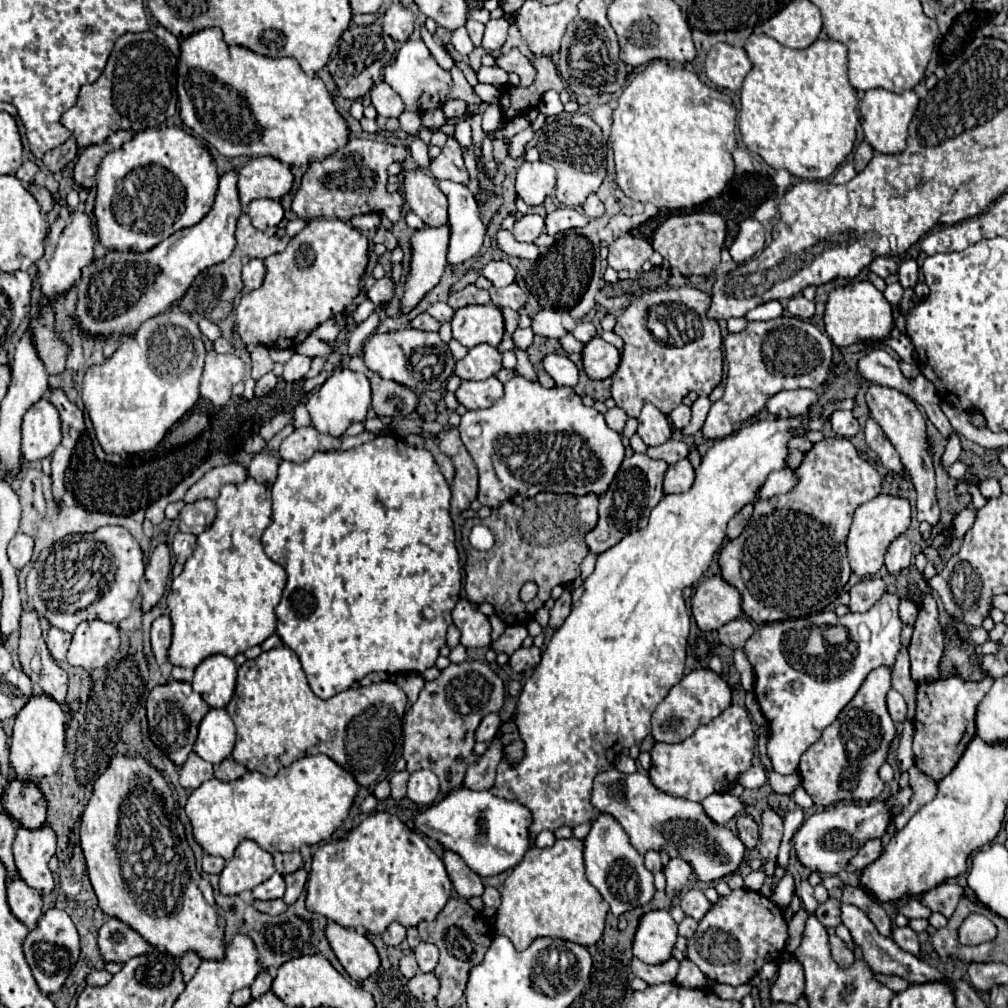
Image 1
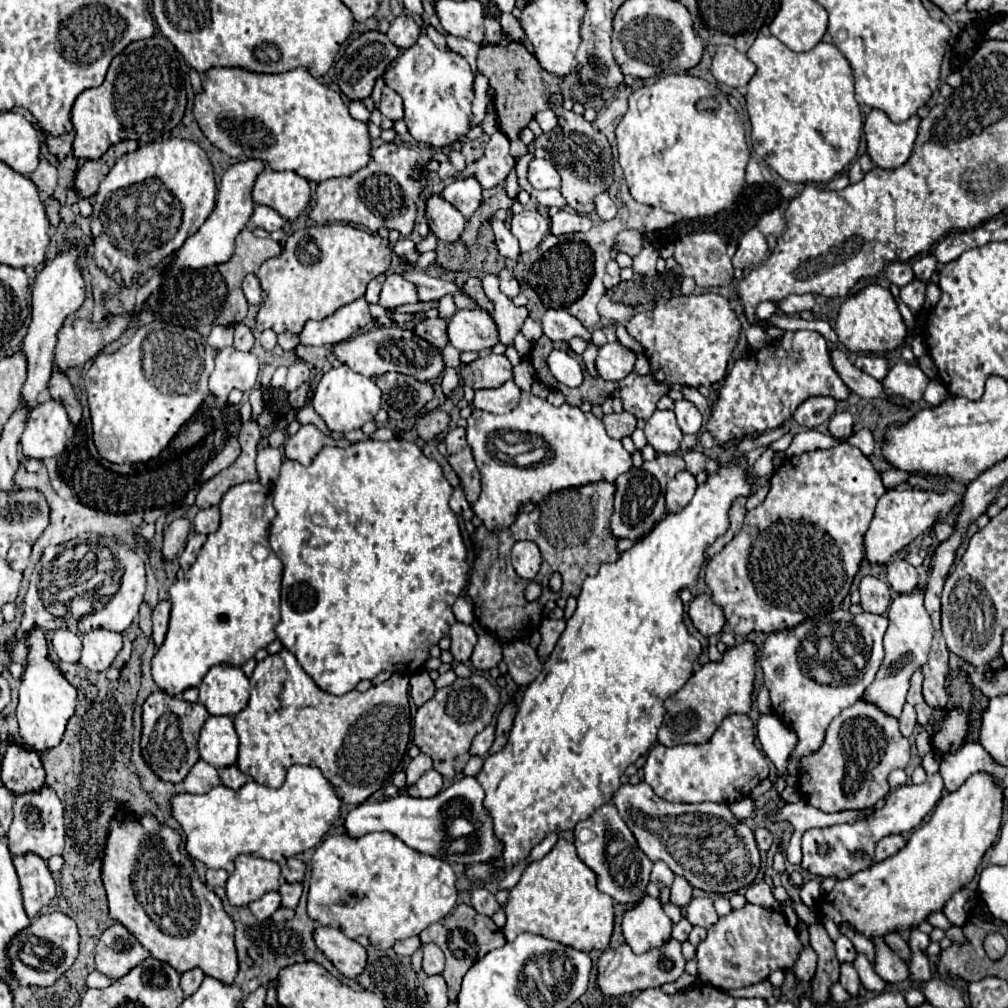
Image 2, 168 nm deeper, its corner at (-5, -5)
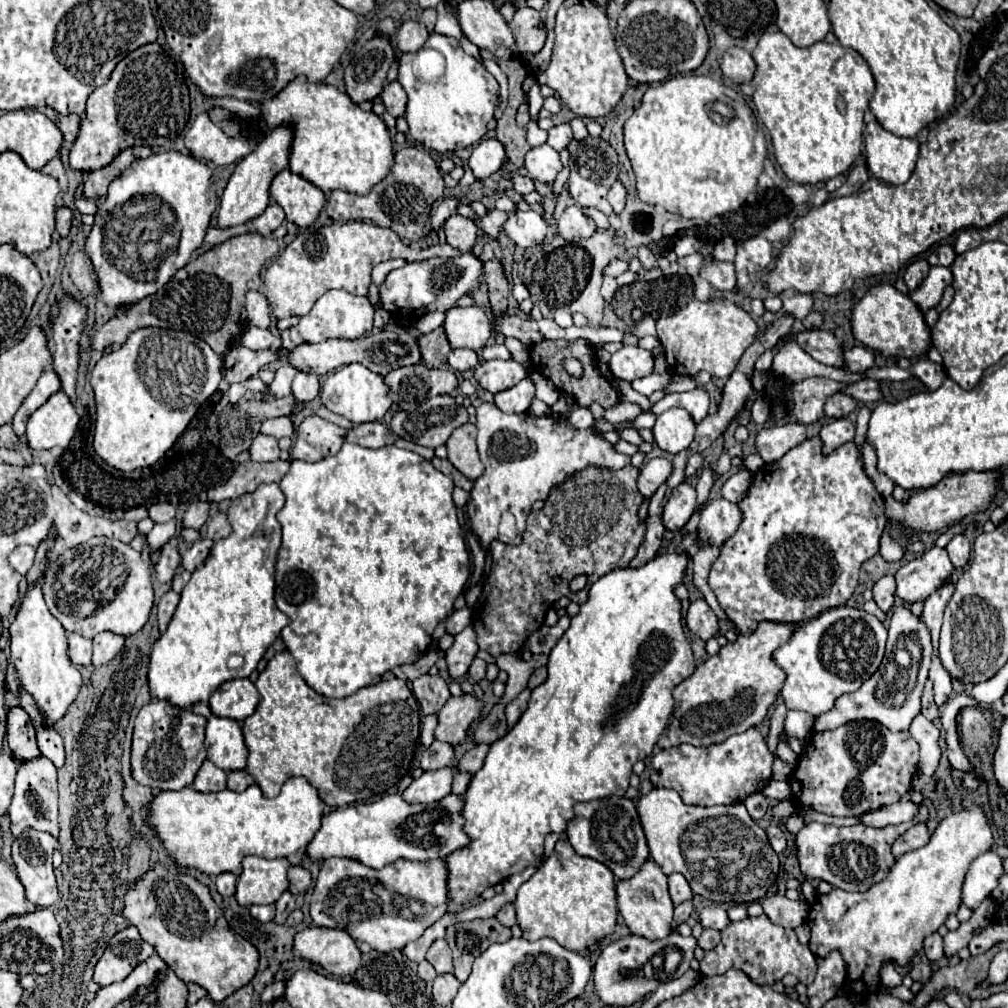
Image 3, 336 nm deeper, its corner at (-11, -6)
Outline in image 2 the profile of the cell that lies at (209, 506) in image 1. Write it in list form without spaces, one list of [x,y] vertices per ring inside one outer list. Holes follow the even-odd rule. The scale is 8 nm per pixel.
[[[219,506],[199,510],[193,520],[193,528],[197,534],[213,534],[219,528]]]

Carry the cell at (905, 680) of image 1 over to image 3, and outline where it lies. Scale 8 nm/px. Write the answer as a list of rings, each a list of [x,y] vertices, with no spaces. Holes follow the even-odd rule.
[[[927,681],[925,689],[923,689],[923,709],[921,709],[921,713],[929,721],[937,721],[939,719],[939,707],[933,701],[933,685],[931,685],[931,681]]]

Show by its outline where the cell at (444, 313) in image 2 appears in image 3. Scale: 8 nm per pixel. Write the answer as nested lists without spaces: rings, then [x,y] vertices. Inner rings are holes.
[[[427,313],[427,315],[423,315],[423,317],[417,319],[417,325],[415,327],[421,333],[429,333],[429,331],[437,329],[443,323],[443,319],[445,319],[445,313]]]

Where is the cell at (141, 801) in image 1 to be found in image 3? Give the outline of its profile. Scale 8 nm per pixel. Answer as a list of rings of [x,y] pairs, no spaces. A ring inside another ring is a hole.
[[[157,863],[155,869],[145,873],[125,893],[123,915],[139,929],[141,937],[155,947],[157,955],[181,981],[201,985],[215,1003],[221,1003],[255,977],[259,951],[229,929],[209,889],[187,873],[171,873]]]

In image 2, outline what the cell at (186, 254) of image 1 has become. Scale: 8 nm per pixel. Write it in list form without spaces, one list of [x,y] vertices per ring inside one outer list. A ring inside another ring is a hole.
[[[245,160],[229,166],[229,170],[223,174],[219,192],[217,192],[217,206],[211,212],[211,216],[205,220],[205,224],[185,240],[185,244],[171,256],[171,264],[167,266],[167,272],[175,270],[189,270],[189,268],[207,268],[213,264],[227,262],[235,252],[235,236],[245,228],[253,214],[253,200],[251,200],[251,188],[257,178],[257,174],[265,168],[261,160]]]

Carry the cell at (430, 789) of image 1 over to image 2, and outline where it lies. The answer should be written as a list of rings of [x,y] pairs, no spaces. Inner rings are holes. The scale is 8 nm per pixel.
[[[429,770],[429,772],[425,772],[411,788],[407,788],[407,792],[409,792],[409,796],[413,796],[413,798],[431,798],[431,796],[439,794],[441,788],[443,788],[443,778],[441,778],[441,774],[435,772],[435,770]]]

